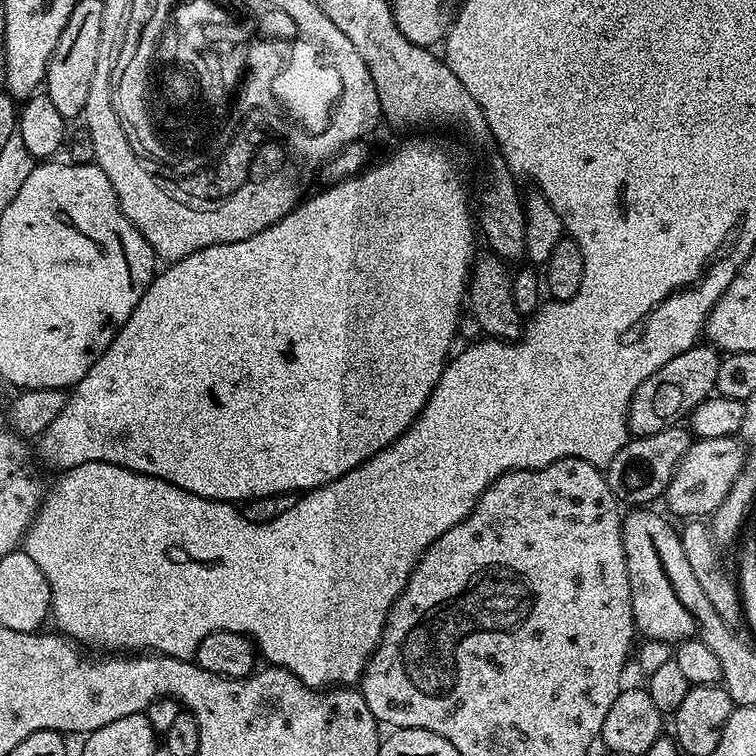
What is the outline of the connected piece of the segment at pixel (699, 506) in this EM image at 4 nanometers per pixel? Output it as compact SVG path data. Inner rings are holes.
M734 436L695 439L680 459L665 492L664 503L669 508L667 511L673 517L682 516L684 520L709 517L725 500L744 468L745 455L743 443Z

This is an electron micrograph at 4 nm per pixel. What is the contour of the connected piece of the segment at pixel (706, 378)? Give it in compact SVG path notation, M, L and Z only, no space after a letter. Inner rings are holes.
M700 342L695 348L678 354L678 358L670 358L662 370L654 370L654 374L634 390L634 398L630 398L629 433L633 437L649 436L679 425L702 401L715 393L721 359L717 349Z

